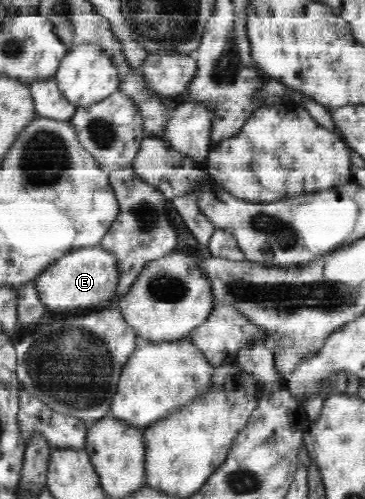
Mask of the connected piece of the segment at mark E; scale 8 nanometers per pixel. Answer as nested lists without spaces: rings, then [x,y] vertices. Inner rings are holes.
[[[100,244],[72,250],[44,269],[36,282],[36,290],[45,309],[92,308],[100,303],[114,303],[119,285],[120,269],[116,256]]]

